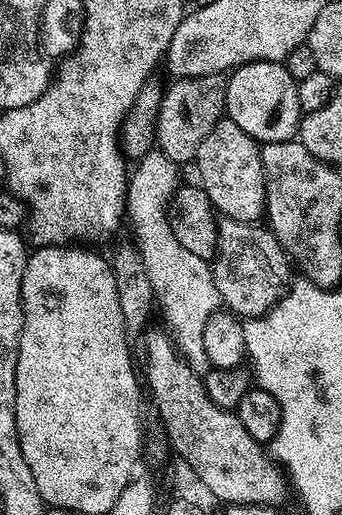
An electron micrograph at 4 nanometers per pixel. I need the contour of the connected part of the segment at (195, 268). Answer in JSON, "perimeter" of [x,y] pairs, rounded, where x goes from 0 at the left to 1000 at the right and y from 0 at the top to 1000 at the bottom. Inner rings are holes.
{"perimeter":[[[444,293],[409,313],[392,315],[371,346],[371,404],[377,437],[395,450],[389,474],[406,485],[444,553],[459,600],[477,606],[485,637],[506,649],[523,683],[550,713],[585,728],[620,717],[599,689],[594,645],[599,627],[626,608],[643,606],[646,586],[626,555],[620,517],[564,495],[494,449],[488,392],[529,357],[526,322],[468,293]]]}

